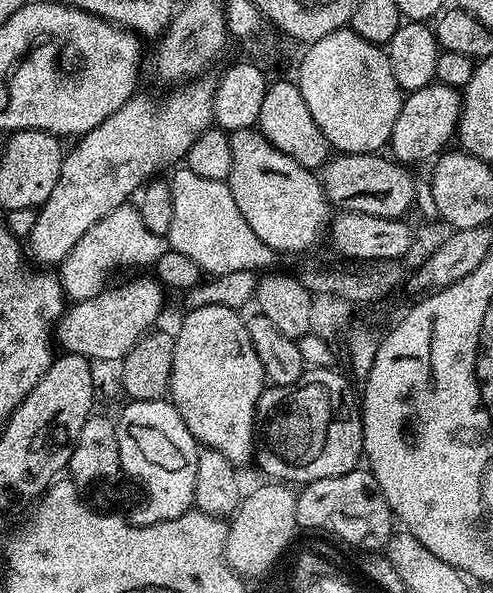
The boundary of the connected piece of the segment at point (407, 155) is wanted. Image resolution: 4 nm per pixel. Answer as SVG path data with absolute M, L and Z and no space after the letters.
M436 82L429 83L421 89L410 91L402 99L399 118L395 118L395 126L391 130L388 147L393 148L393 152L391 151L392 159L396 160L398 164L413 166L416 160L430 159L429 161L432 161L438 154L446 151L448 144L445 143L448 140L452 141L457 135L457 123L461 117L462 99L462 93L458 89Z

